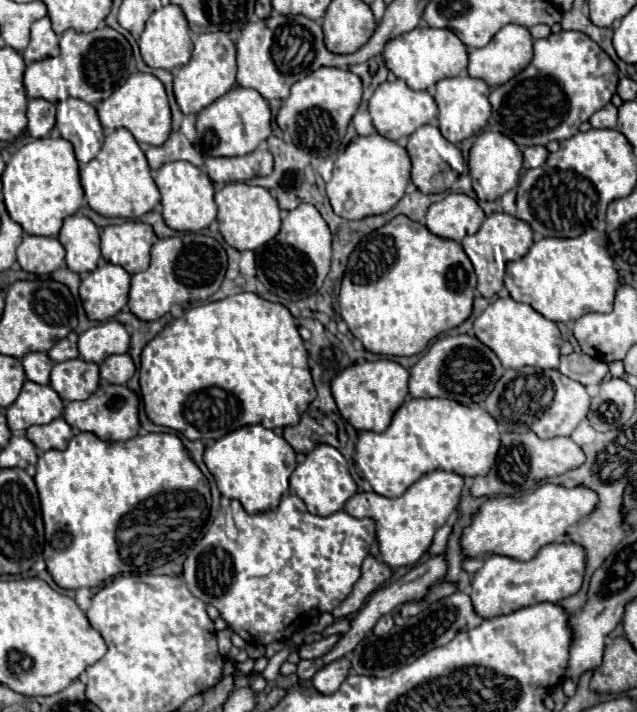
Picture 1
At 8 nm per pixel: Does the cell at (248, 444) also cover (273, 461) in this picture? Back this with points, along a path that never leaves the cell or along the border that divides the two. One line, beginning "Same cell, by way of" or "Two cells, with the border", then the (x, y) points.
Same cell, by way of (261, 453)

